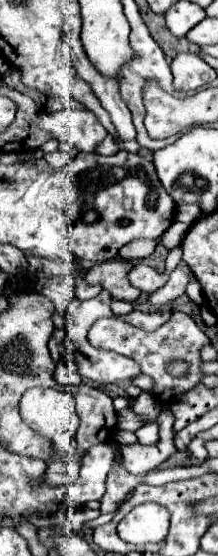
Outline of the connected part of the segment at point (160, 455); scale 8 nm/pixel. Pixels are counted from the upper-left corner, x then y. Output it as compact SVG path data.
M166 409L160 413L158 417L158 425L160 425L160 441L144 447L140 443L136 445L122 445L122 455L124 455L124 467L126 471L134 473L134 475L142 475L148 473L152 469L156 469L158 465L162 465L174 451L174 433L172 433L172 413Z

